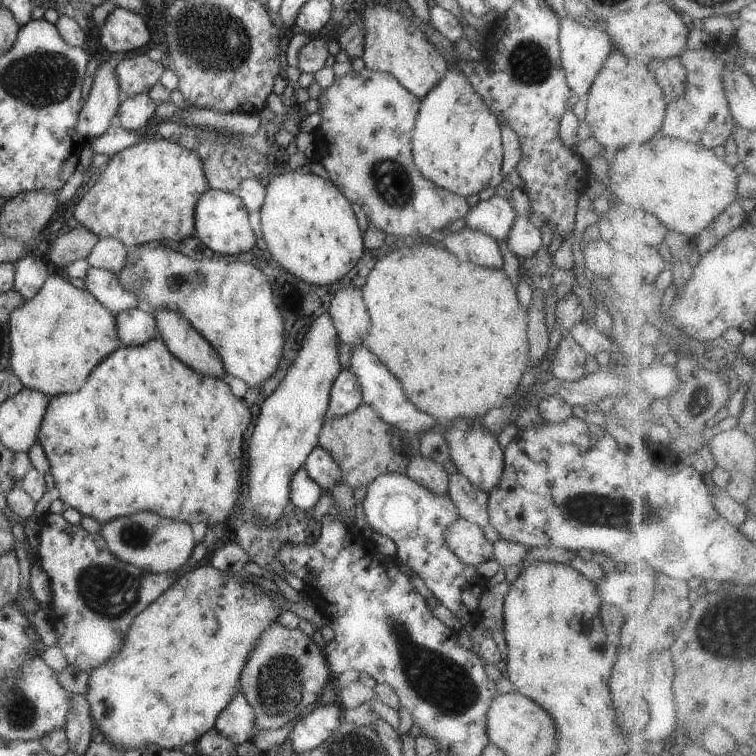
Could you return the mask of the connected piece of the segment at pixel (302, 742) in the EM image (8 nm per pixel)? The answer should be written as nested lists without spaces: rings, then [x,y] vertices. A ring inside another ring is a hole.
[[[337,703],[316,706],[305,717],[291,724],[290,739],[294,754],[314,750],[338,728],[344,711]]]

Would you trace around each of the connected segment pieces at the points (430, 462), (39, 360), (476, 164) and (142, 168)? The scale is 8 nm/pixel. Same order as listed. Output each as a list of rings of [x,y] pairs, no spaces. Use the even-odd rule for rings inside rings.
[[[414,455],[406,465],[405,473],[417,483],[434,491],[436,494],[448,493],[449,474],[430,457]]]
[[[48,275],[38,294],[11,312],[8,327],[11,342],[9,367],[26,388],[39,390],[49,398],[73,393],[107,356],[122,346],[115,316],[86,289],[74,287],[58,275]]]
[[[456,58],[456,63],[449,64],[445,77],[421,98],[413,128],[411,151],[416,168],[424,178],[455,195],[468,197],[471,194],[479,194],[484,187],[496,188],[503,181],[503,151],[499,120],[484,102],[481,94],[474,90],[468,77],[458,68],[458,60],[459,58]]]
[[[145,139],[111,156],[96,182],[75,206],[73,217],[100,238],[114,237],[126,246],[156,240],[182,242],[195,234],[195,206],[208,188],[197,152],[166,139]]]

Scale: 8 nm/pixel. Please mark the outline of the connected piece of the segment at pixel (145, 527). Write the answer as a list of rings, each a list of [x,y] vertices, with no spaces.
[[[150,511],[137,512],[127,517],[118,517],[108,521],[102,525],[99,534],[106,541],[107,549],[116,558],[149,573],[179,571],[188,562],[196,546],[190,524],[164,518]]]

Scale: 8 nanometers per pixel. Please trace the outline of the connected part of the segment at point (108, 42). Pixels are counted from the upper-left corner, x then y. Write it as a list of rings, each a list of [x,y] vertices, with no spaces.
[[[116,7],[110,13],[98,31],[101,50],[106,49],[106,55],[114,53],[132,52],[144,48],[153,34],[147,17],[136,14],[134,11]]]

